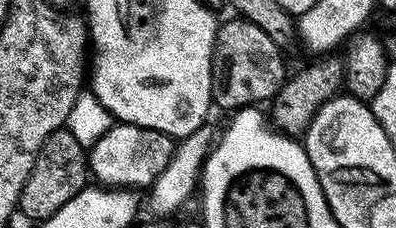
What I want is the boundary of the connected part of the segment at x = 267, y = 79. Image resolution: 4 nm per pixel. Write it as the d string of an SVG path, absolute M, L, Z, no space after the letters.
M233 16L230 22L222 21L217 28L217 35L215 36L215 44L213 45L213 59L211 60L211 96L213 97L213 106L216 109L229 110L228 112L236 112L246 108L256 107L257 102L268 103L279 92L279 88L287 77L287 69L285 70L285 58L283 55L282 47L275 44L275 40L271 40L271 36L267 36L267 32L263 32L263 28L259 28L255 24L251 24L247 19L240 16Z

